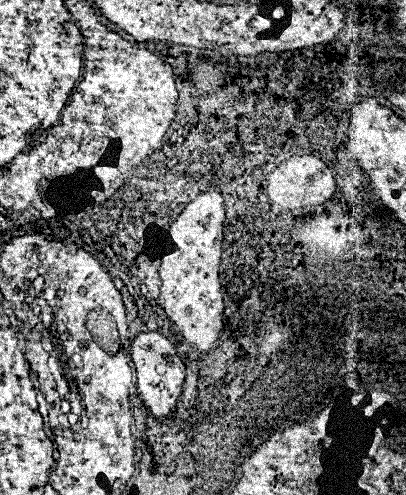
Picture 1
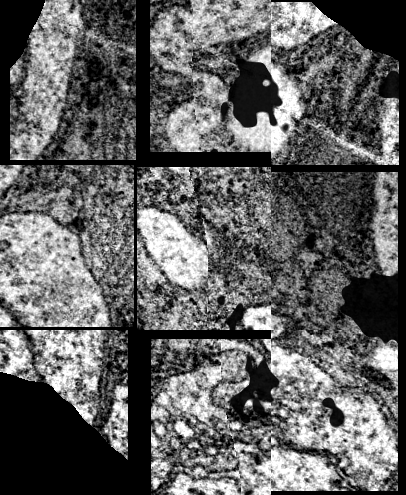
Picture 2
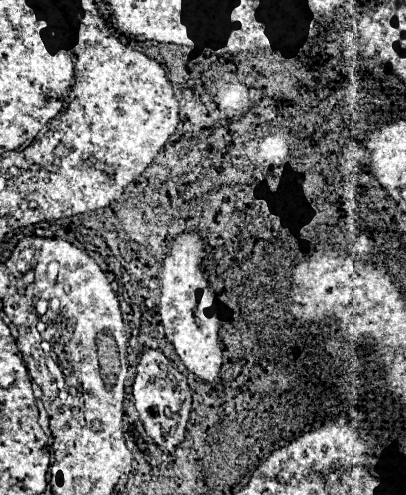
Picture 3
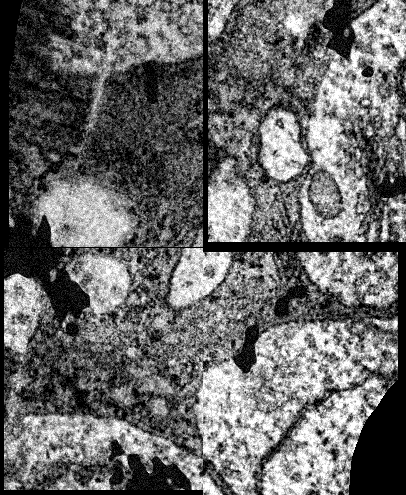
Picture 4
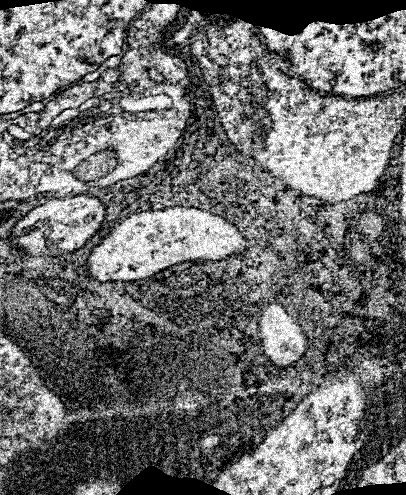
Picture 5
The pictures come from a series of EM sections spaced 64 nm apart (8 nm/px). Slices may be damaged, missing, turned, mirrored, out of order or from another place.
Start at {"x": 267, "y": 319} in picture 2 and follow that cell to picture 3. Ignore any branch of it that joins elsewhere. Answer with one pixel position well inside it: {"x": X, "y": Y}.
{"x": 162, "y": 396}

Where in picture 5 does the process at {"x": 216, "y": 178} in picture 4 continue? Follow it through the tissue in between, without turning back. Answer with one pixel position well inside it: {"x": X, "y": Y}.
{"x": 143, "y": 244}

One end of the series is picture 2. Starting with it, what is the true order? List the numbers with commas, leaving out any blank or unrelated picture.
2, 4, 1, 5, 3

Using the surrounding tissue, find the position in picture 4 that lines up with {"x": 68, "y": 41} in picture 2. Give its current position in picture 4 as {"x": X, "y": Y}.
{"x": 23, "y": 426}

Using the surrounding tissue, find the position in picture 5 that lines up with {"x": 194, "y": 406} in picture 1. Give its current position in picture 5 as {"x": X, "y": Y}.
{"x": 45, "y": 262}

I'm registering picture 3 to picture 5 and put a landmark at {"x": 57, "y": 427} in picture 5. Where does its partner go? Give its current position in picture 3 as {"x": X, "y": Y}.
{"x": 358, "y": 419}

